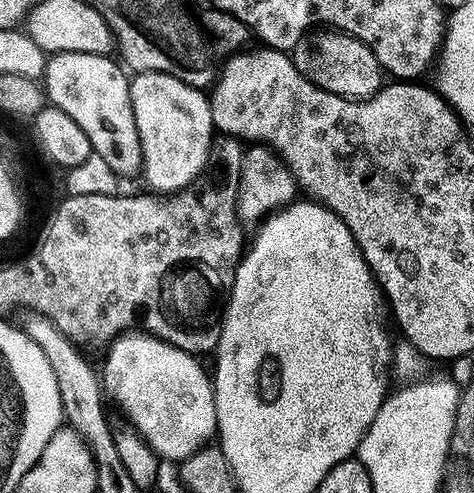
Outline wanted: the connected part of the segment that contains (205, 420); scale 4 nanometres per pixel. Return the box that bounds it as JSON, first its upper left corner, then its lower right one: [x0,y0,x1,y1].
[102,331,217,463]

